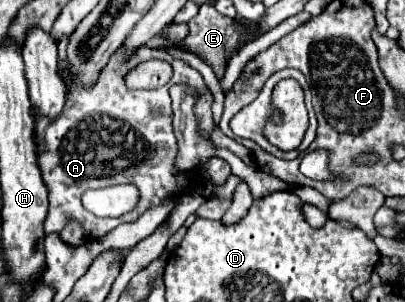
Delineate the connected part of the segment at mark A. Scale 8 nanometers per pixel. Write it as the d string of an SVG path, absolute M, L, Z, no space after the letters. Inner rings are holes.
M118 49L114 57L110 57L106 69L102 69L98 85L90 85L90 89L82 89L82 85L68 87L66 105L60 117L54 121L32 109L38 167L42 171L42 179L46 179L50 199L44 233L60 233L70 221L78 221L86 233L86 239L104 237L120 223L134 221L144 211L164 205L168 197L182 195L188 189L188 181L204 179L202 171L192 169L184 173L174 165L178 141L172 129L172 105L168 93L172 81L198 89L198 105L194 105L194 115L198 117L198 133L206 137L210 131L208 125L216 125L212 117L214 95L196 69L180 59L170 57L164 49L136 49L134 55L130 55L130 61L122 61L122 49ZM144 57L158 57L168 61L174 69L174 77L164 87L152 91L128 91L124 87L124 75L128 69L134 69L138 63L142 63ZM120 183L134 183L142 191L142 201L132 213L126 213L118 219L98 219L90 211L82 209L80 197L86 189L104 189L108 185Z

